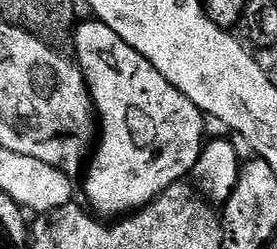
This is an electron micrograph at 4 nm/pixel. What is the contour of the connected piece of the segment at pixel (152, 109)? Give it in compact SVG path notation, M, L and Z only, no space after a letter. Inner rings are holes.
M98 22L83 24L75 32L75 52L83 67L82 79L93 101L93 112L99 115L99 145L87 168L83 192L90 211L100 218L119 218L150 204L170 184L180 183L183 172L183 116L179 107L185 100L171 88L132 49L116 39L114 33Z

